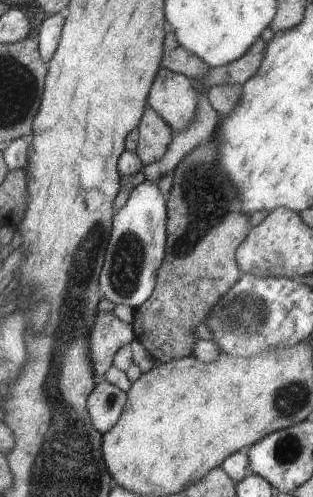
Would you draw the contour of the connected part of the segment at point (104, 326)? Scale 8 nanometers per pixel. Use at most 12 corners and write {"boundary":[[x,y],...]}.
{"boundary":[[100,311],[90,354],[98,382],[120,347],[134,340],[132,324]]}

